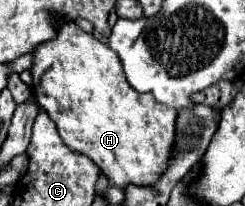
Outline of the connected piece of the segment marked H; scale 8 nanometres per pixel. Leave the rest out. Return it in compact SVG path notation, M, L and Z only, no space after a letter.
M65 21L59 25L55 39L33 51L33 65L29 71L33 77L35 101L55 121L65 145L87 155L115 187L125 189L127 185L151 185L161 177L167 167L169 147L175 137L177 109L159 105L151 93L135 93L135 89L131 89L123 77L123 65L119 65L119 57L107 43L79 29L75 21Z

